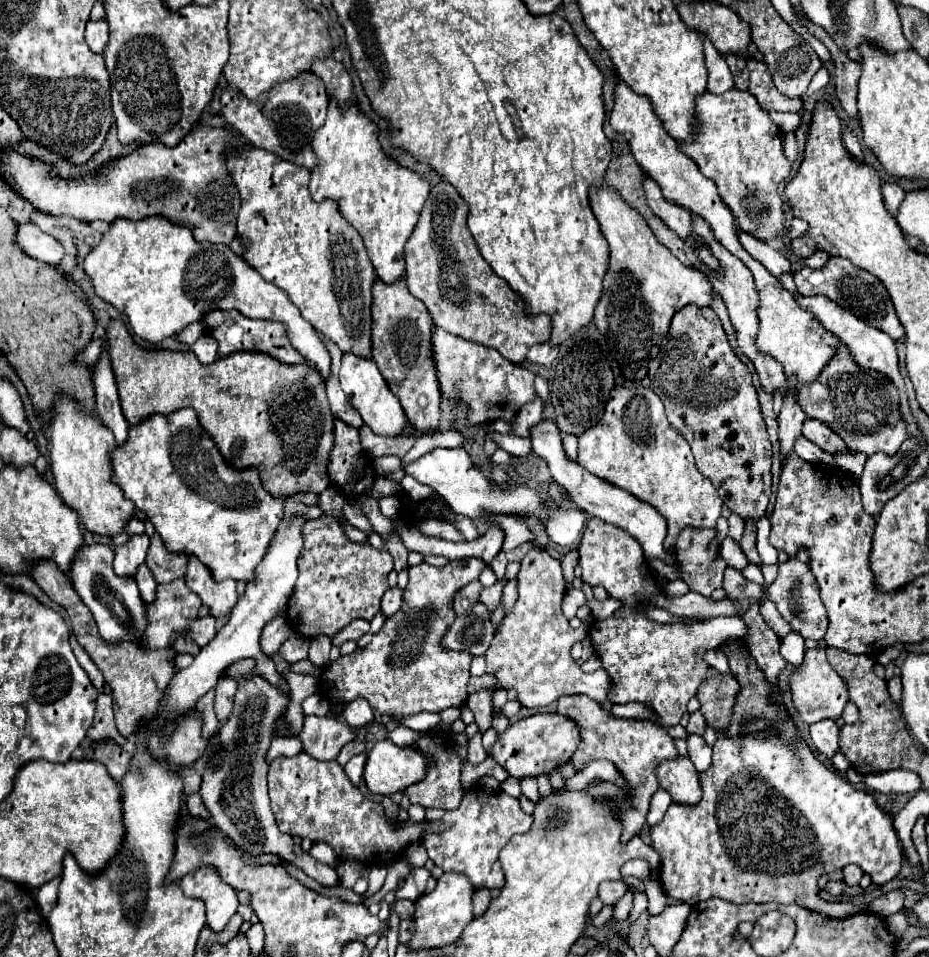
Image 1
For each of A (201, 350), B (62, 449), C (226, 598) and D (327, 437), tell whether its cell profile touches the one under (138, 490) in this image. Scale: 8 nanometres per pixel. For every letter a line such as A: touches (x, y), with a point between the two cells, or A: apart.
A: apart
B: touches (117, 484)
C: touches (210, 572)
D: touches (216, 445)

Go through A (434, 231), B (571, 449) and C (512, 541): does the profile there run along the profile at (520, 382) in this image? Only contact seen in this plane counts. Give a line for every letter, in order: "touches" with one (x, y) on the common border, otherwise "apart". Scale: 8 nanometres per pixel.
A: touches (477, 342)
B: apart
C: apart

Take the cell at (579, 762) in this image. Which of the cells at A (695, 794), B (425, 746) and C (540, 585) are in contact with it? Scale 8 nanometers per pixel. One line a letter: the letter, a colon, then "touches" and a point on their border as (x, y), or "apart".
A: touches (657, 767)
B: apart
C: touches (580, 694)

